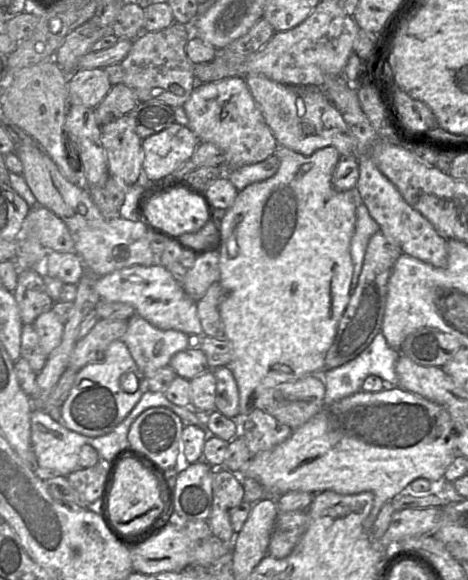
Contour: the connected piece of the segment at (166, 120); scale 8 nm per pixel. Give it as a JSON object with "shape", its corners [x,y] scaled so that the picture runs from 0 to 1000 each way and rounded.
{"shape":[[[338,172],[299,176],[271,198],[301,240],[338,229],[374,210],[370,186]]]}

